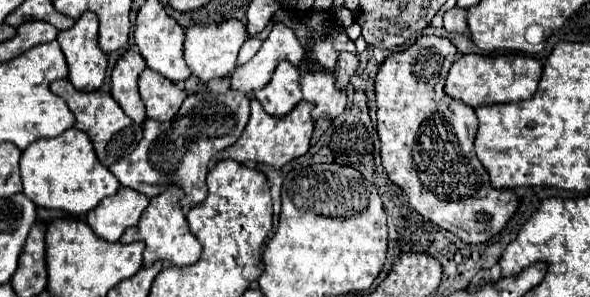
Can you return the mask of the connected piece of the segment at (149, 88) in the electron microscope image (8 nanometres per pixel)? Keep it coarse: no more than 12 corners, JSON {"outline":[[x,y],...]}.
{"outline":[[153,69],[141,73],[147,117],[171,121],[187,97]]}

